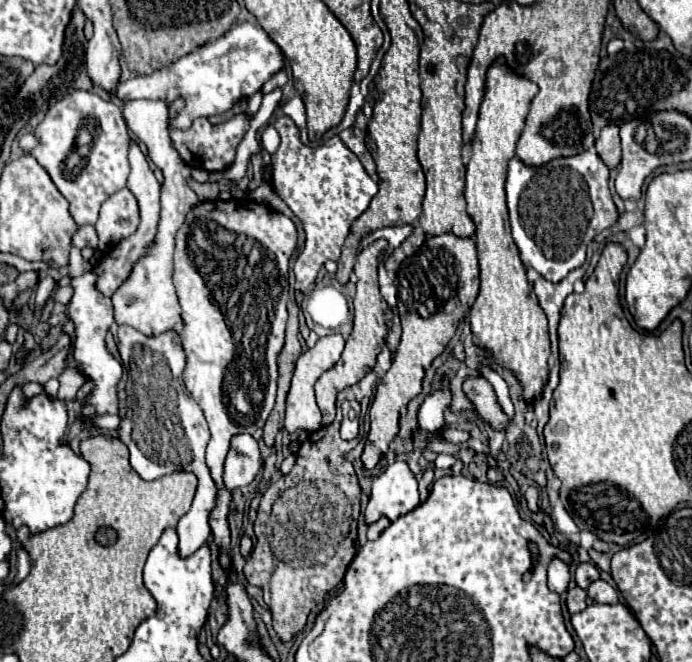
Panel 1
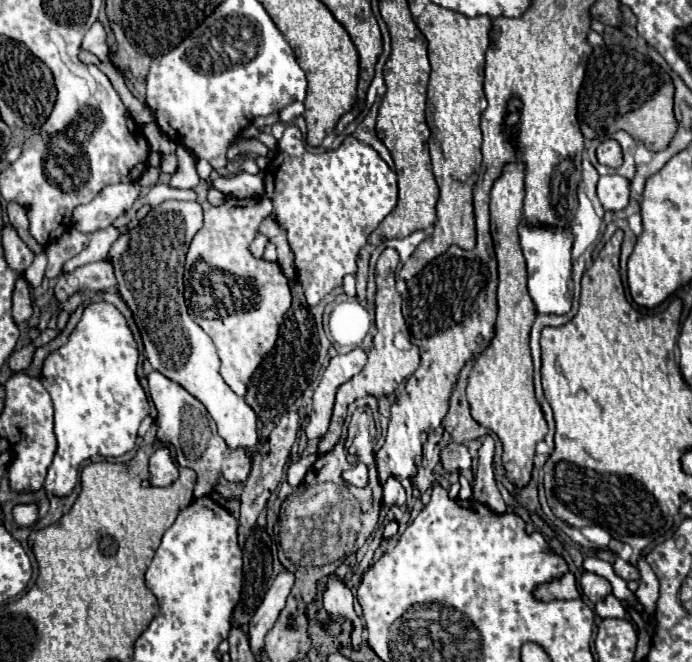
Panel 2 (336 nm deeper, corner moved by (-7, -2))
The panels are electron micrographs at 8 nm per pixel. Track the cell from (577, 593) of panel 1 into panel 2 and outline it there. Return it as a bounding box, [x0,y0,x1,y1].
[580,572,612,602]

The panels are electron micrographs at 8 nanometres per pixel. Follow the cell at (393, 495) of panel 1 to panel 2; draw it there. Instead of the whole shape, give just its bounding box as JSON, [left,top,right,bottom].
[382,478,406,508]

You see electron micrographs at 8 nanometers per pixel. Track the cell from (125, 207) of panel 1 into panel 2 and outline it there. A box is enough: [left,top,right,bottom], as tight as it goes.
[72,184,140,234]

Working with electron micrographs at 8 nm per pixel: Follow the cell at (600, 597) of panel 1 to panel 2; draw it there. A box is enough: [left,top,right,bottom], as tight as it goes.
[596,594,626,618]

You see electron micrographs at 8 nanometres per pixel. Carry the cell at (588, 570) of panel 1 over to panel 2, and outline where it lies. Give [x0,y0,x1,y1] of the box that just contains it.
[614,558,640,580]

